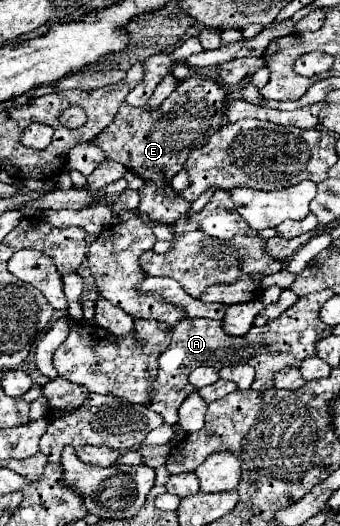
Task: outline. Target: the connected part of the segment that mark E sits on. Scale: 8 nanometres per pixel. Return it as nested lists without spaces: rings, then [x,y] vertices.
[[[193,73],[191,77],[181,81],[179,87],[157,109],[131,107],[123,103],[113,125],[109,125],[105,131],[101,131],[101,135],[95,137],[93,143],[105,151],[107,159],[121,163],[131,173],[143,177],[143,181],[153,183],[139,189],[139,209],[145,211],[153,221],[171,225],[191,209],[191,201],[183,201],[177,193],[175,199],[167,199],[163,195],[163,189],[171,187],[171,179],[185,167],[189,153],[205,145],[205,141],[209,141],[209,137],[223,127],[225,101],[229,93],[231,89],[211,75]]]

